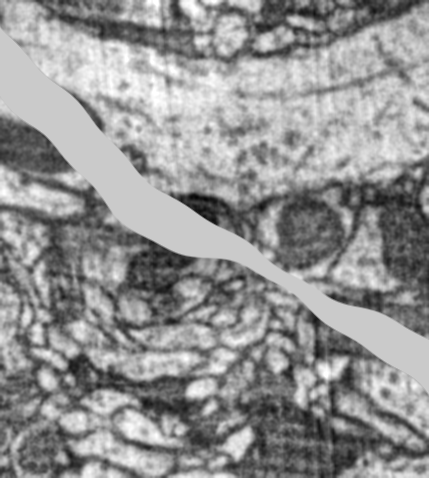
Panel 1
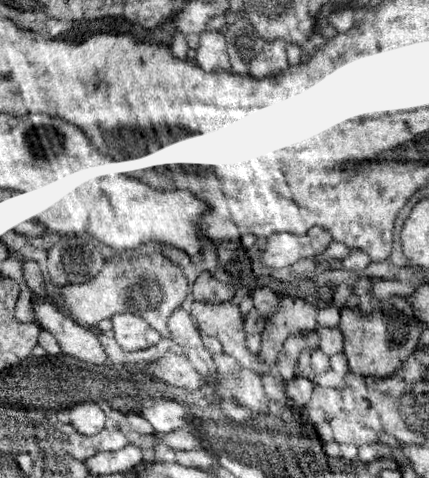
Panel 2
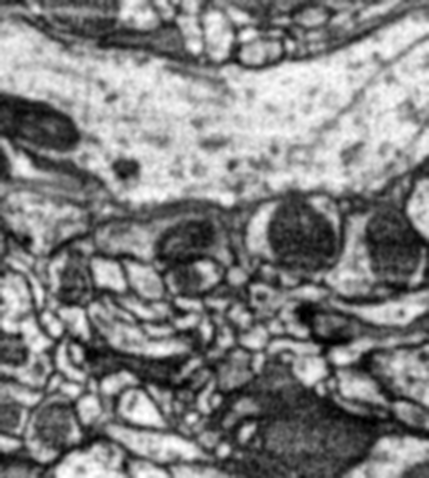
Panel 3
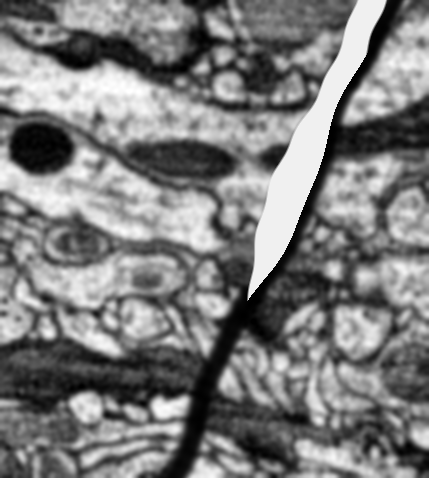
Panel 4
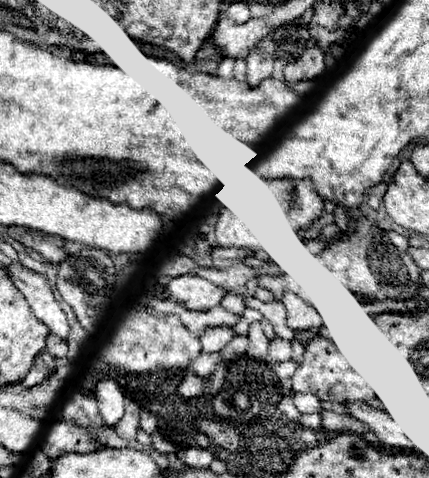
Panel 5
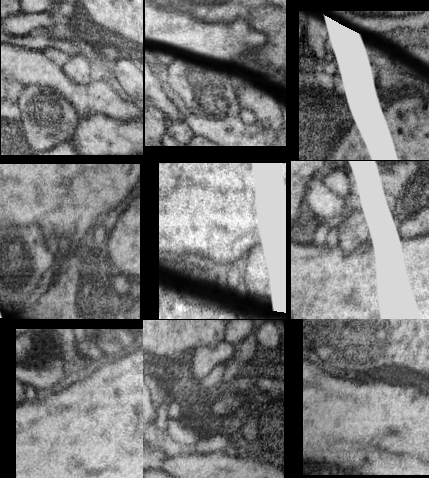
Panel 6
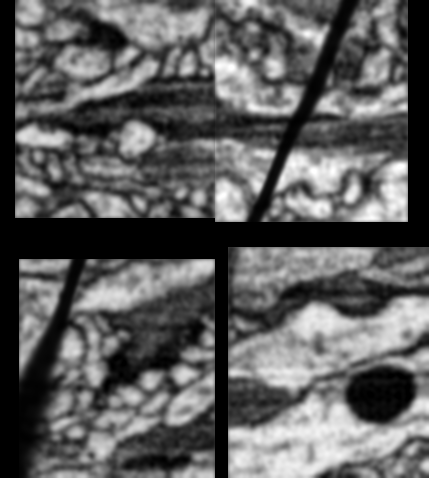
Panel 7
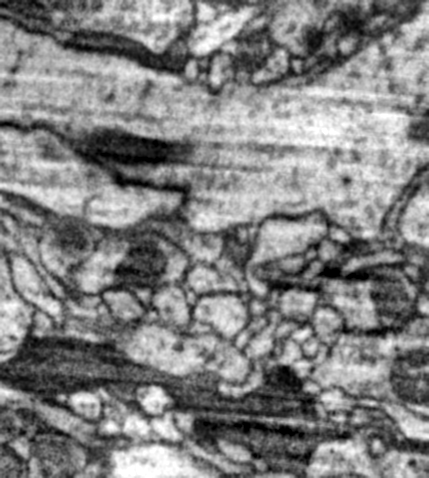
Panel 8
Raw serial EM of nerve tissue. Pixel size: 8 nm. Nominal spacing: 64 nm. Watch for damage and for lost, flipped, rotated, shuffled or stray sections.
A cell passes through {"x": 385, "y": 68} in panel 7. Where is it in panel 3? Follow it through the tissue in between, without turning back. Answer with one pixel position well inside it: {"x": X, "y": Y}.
{"x": 219, "y": 35}

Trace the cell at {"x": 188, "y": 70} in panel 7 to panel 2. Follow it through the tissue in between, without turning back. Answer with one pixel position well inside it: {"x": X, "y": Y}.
{"x": 46, "y": 341}

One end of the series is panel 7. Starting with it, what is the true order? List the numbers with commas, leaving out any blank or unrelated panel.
7, 4, 2, 8, 5, 6, 1, 3

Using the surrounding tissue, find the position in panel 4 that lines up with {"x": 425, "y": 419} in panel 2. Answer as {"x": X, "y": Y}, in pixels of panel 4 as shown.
{"x": 412, "y": 384}

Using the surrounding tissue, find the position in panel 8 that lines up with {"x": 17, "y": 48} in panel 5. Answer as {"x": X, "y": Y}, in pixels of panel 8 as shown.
{"x": 25, "y": 33}

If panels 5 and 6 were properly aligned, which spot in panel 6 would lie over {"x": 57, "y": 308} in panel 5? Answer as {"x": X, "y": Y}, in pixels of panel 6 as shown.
{"x": 171, "y": 100}

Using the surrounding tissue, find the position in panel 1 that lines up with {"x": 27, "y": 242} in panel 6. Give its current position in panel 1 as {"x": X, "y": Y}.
{"x": 326, "y": 209}

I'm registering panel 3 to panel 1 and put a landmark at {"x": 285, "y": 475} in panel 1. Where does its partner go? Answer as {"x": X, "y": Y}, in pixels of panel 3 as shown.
{"x": 292, "y": 466}

